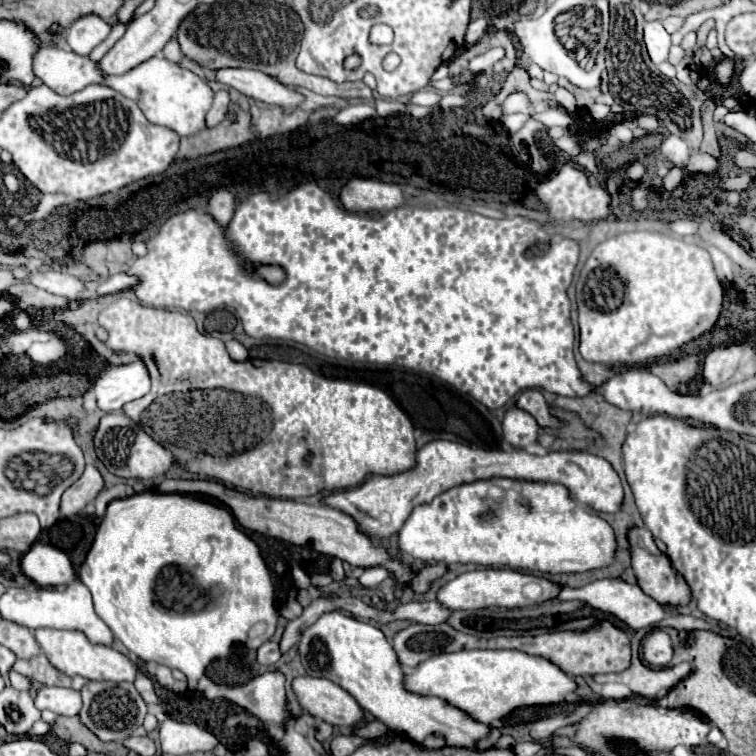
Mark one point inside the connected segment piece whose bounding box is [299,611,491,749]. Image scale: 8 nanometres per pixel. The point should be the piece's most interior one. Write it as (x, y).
(356, 655)

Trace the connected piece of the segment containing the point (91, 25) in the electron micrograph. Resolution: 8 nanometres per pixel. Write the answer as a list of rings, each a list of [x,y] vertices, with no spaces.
[[[89,13],[87,17],[79,17],[79,21],[69,27],[65,41],[77,55],[87,55],[109,35],[109,31],[111,25],[105,19]]]

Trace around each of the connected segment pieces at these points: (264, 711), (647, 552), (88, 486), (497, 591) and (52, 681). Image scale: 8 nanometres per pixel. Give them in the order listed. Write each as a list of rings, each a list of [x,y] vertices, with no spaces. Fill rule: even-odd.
[[[265,671],[259,673],[255,677],[251,677],[247,683],[243,685],[235,685],[235,687],[227,687],[227,685],[219,685],[215,681],[211,681],[209,677],[201,677],[197,683],[197,689],[207,697],[207,699],[215,699],[215,697],[225,697],[227,701],[243,707],[245,711],[249,711],[251,715],[255,715],[257,719],[273,725],[273,727],[281,727],[283,719],[285,719],[285,705],[287,705],[287,697],[285,697],[285,675],[281,671]]]
[[[631,529],[629,543],[631,543],[631,565],[637,575],[637,583],[649,597],[659,601],[661,605],[673,605],[673,607],[683,607],[693,601],[691,587],[687,585],[687,581],[683,581],[683,575],[675,571],[671,559],[665,553],[653,553],[659,549],[653,543],[653,539],[647,537],[647,529]]]
[[[87,465],[83,477],[73,483],[61,499],[61,513],[65,517],[71,517],[75,513],[81,513],[85,509],[87,503],[95,501],[95,497],[105,489],[105,481],[103,475],[99,473],[99,469],[95,465]]]
[[[475,569],[469,573],[463,573],[455,579],[451,579],[447,585],[439,589],[437,601],[449,607],[451,611],[461,611],[461,609],[483,609],[483,607],[505,607],[505,609],[515,609],[515,607],[527,607],[527,605],[537,605],[551,601],[559,595],[559,589],[563,589],[561,583],[549,581],[545,577],[537,575],[527,575],[519,573],[515,569]]]
[[[39,655],[39,657],[33,657],[33,659],[17,659],[13,669],[33,681],[39,681],[41,685],[59,685],[59,687],[71,687],[71,689],[81,689],[87,679],[83,677],[69,677],[65,673],[59,673],[49,661],[45,655]]]

